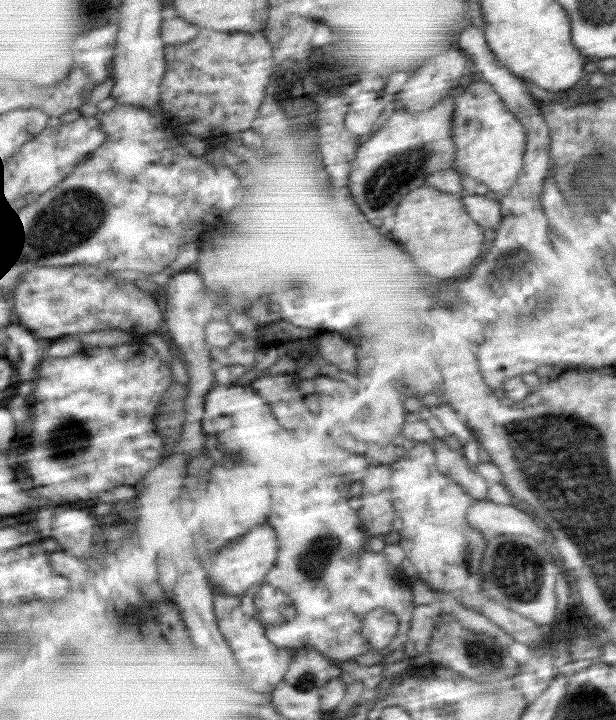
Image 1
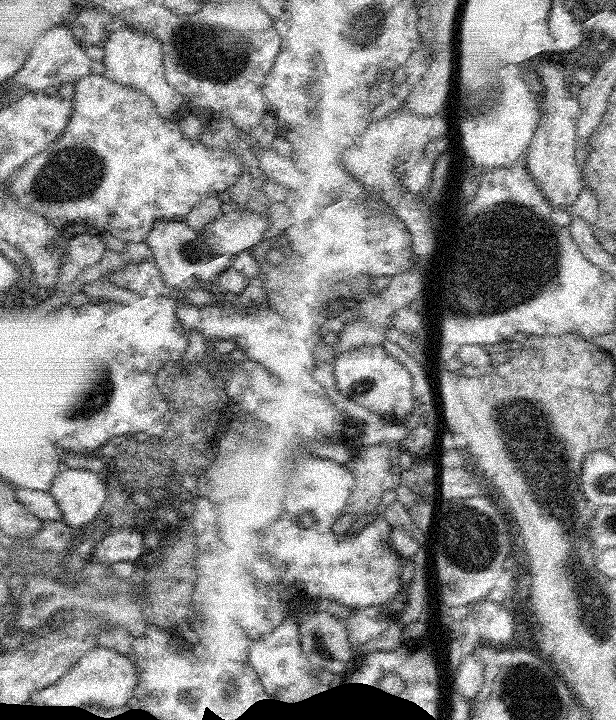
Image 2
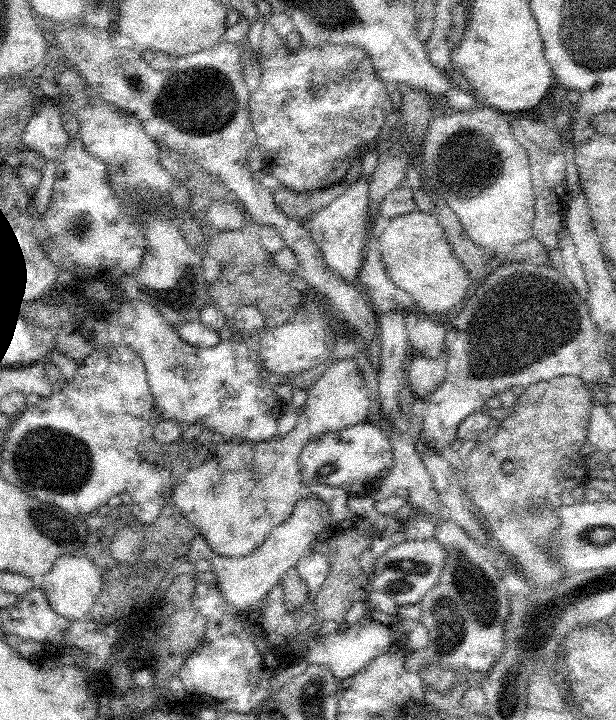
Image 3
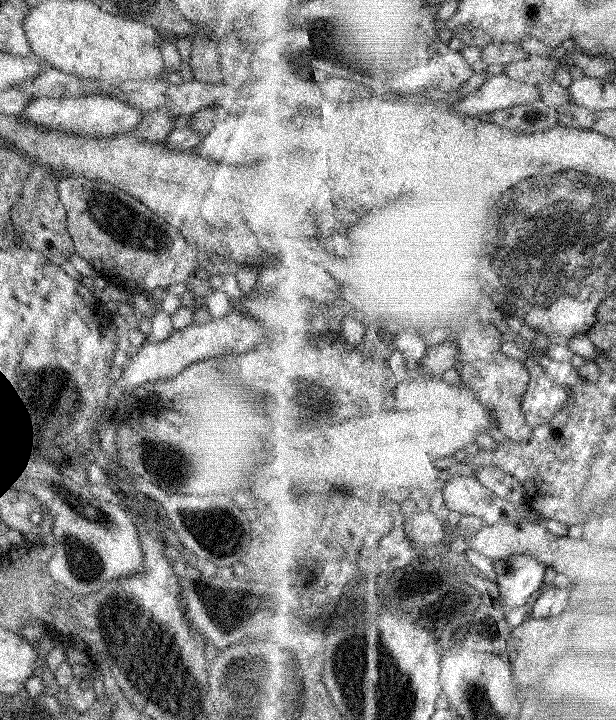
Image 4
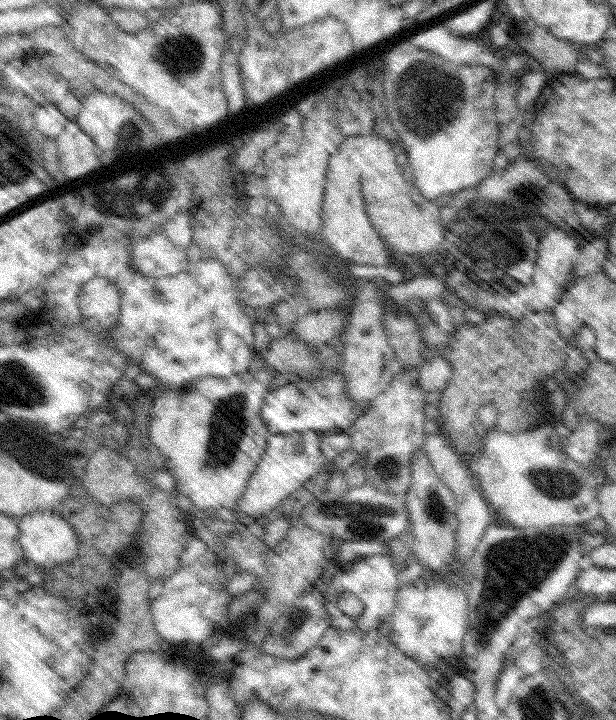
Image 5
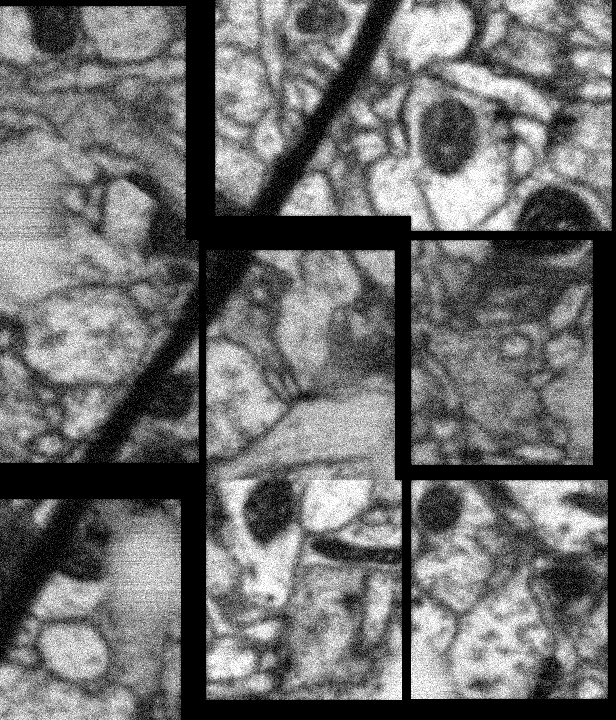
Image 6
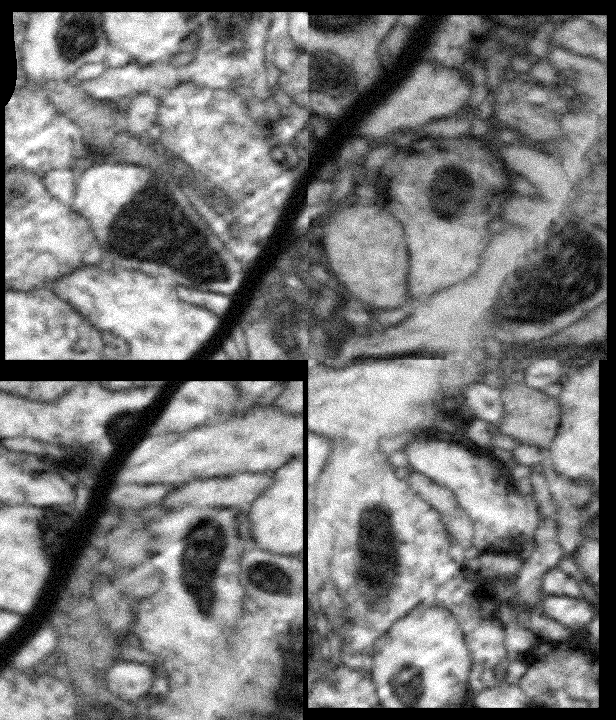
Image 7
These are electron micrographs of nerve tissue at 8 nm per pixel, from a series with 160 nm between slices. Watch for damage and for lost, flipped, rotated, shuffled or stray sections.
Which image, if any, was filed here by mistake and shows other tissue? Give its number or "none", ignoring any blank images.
4

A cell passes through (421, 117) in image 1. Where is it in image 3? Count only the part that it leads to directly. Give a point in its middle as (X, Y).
(344, 229)

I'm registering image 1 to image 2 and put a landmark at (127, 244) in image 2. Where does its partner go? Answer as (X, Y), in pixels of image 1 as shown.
(131, 280)

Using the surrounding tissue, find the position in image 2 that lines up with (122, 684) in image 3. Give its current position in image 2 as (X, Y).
(119, 615)

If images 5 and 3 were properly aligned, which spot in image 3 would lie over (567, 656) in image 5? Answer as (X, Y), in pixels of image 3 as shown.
(589, 707)

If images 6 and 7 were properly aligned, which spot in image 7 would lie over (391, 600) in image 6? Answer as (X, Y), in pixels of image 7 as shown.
(328, 585)

